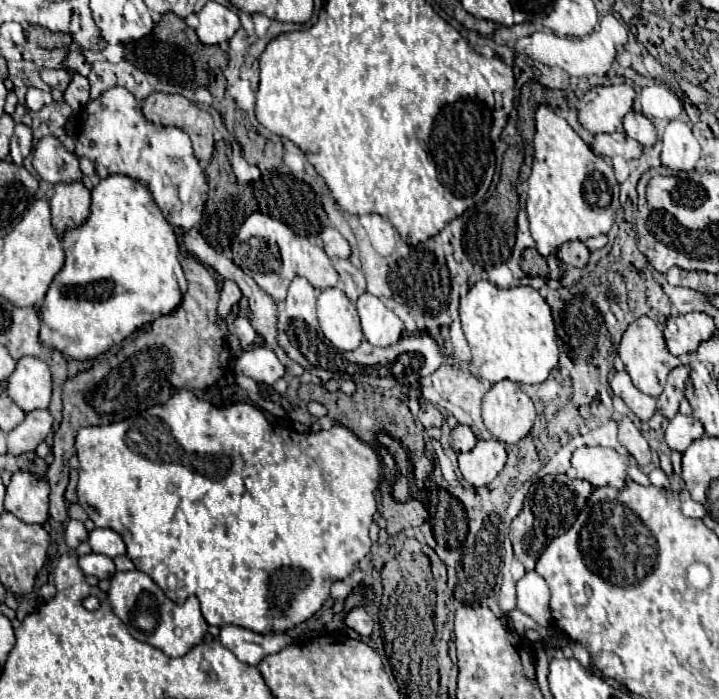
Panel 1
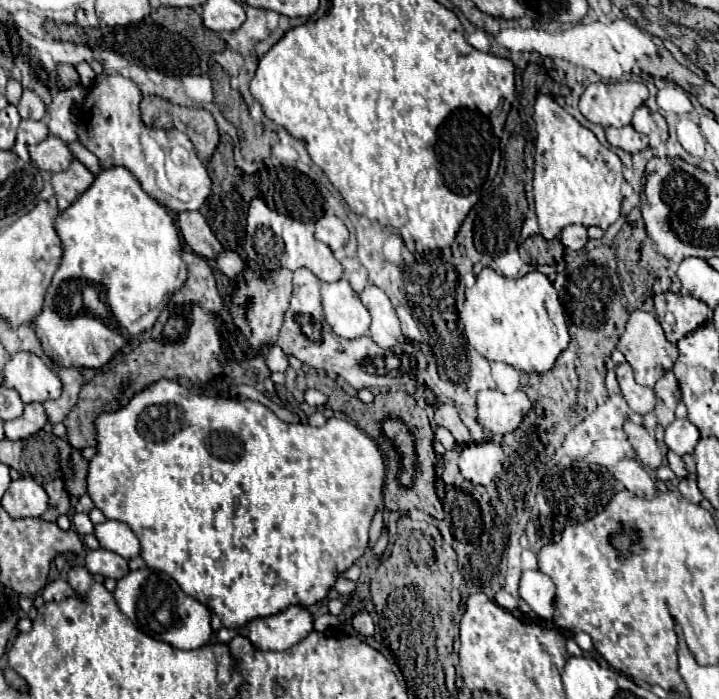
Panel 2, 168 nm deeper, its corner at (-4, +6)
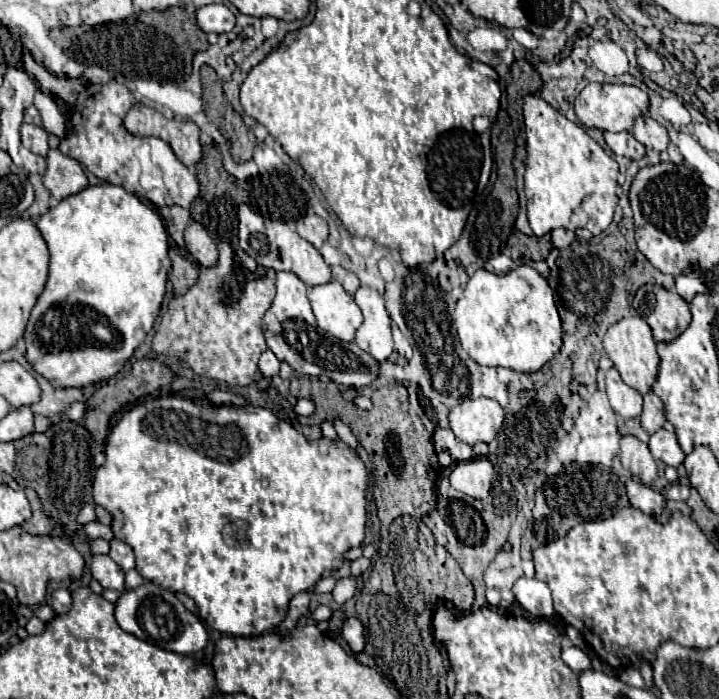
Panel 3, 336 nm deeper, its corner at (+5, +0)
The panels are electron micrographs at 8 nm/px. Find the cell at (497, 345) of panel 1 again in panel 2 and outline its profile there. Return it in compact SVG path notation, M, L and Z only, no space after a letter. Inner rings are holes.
M484 268L476 276L476 284L466 292L462 322L470 346L486 360L506 362L524 372L548 372L558 354L568 346L568 324L558 292L552 282L538 270L510 280ZM546 304L554 304L554 322Z

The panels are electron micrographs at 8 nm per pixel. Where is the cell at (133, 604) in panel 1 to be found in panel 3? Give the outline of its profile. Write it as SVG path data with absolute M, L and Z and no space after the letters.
M149 580L135 590L121 592L121 598L115 602L115 620L125 632L137 636L139 640L177 654L189 656L201 652L207 644L207 630L201 620L193 616L171 590Z

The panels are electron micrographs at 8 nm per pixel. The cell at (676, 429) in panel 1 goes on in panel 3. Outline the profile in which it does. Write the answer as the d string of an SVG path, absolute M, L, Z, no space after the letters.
M665 428L657 430L651 440L649 440L649 450L651 454L665 462L667 466L679 466L683 460L685 460L685 454L683 454L683 448L679 446L677 442L677 436L673 432L667 432Z

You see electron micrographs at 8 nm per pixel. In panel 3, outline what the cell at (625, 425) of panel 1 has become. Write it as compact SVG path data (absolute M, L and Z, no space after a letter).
M635 436L621 438L621 462L633 476L637 476L643 484L651 486L657 478L657 462L651 456L647 444L637 440Z

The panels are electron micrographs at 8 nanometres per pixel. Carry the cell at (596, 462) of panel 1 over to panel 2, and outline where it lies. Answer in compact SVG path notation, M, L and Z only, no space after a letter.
M620 460L610 472L632 494L636 494L640 498L654 498L654 494L658 492L656 482L650 478L650 474L644 470L644 466L638 464L636 460Z

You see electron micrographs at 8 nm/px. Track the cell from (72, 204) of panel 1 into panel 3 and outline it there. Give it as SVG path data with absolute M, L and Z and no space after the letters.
M49 150L43 184L49 190L49 194L59 202L67 196L81 192L87 186L87 178L81 164L75 158L69 158L59 150Z

